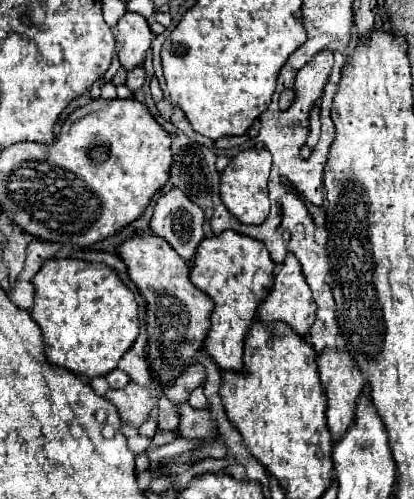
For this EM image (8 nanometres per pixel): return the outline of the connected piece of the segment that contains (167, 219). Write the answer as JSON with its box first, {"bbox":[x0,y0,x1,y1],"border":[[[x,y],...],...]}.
{"bbox":[149,189,205,263],"border":[[[171,189],[159,197],[149,227],[153,235],[165,239],[187,263],[191,263],[197,245],[205,237],[203,223],[203,211],[191,203],[183,191]]]}

